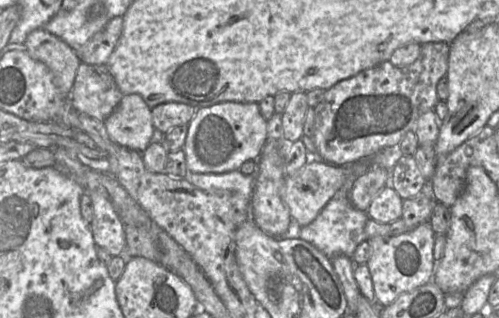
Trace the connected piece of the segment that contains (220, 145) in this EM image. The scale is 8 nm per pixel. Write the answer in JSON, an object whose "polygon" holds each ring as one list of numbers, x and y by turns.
{"polygon":[[226,101,197,108,194,117,188,123,188,131,183,146,188,172,226,173,238,170,248,161,259,157,267,139,267,121,260,114,257,103]]}

